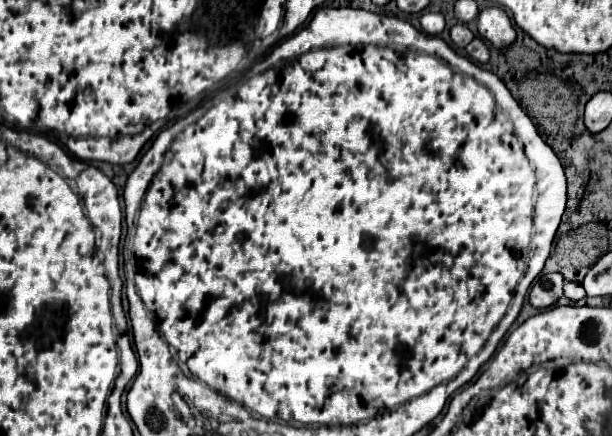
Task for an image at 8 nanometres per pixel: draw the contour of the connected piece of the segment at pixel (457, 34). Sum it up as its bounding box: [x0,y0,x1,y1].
[450,23,474,49]

